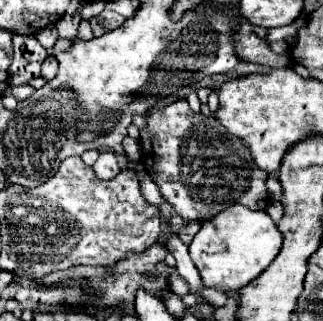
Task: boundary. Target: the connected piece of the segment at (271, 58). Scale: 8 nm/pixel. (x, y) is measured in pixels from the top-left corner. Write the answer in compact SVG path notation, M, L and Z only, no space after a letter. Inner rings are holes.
M240 24L236 30L234 30L234 54L242 60L248 60L248 62L256 62L256 64L264 64L264 66L270 66L270 68L284 68L288 64L292 64L292 58L290 54L274 54L268 46L268 42L260 40L254 30L252 30L252 24Z

